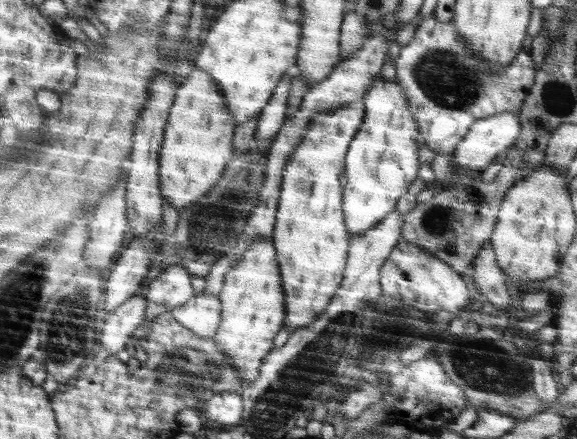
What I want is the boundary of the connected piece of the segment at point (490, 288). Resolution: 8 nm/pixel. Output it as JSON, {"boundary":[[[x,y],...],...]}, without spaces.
{"boundary":[[[490,240],[483,242],[472,264],[472,280],[475,283],[475,287],[479,288],[481,293],[495,307],[508,312],[511,297],[507,292],[503,270],[499,268],[496,262],[496,256]]]}

